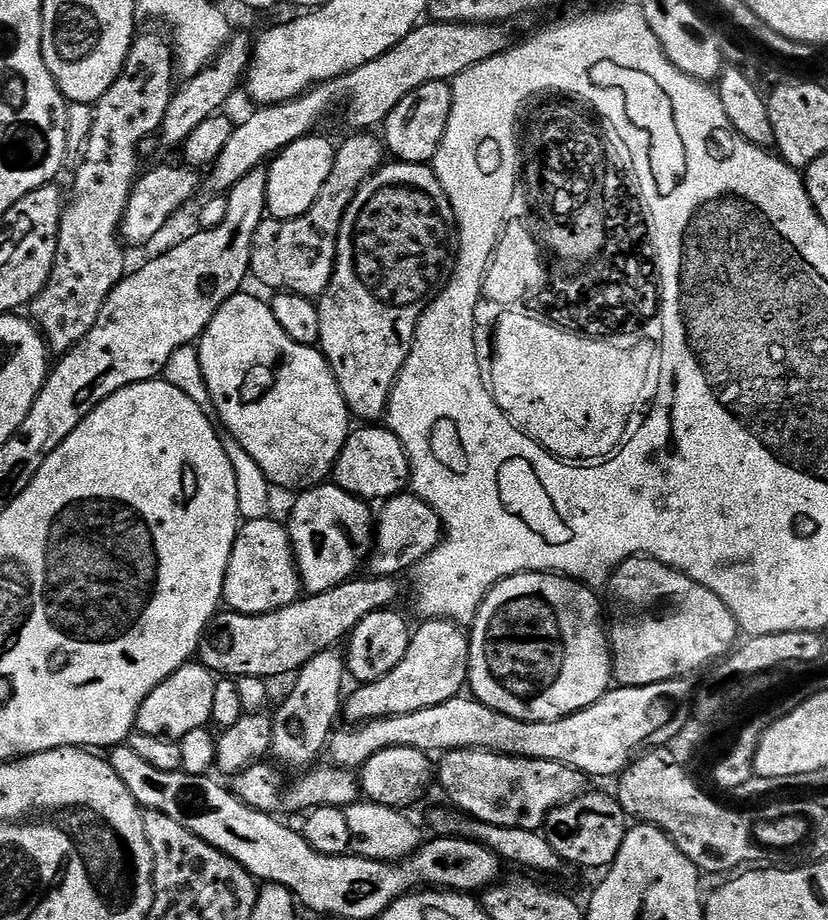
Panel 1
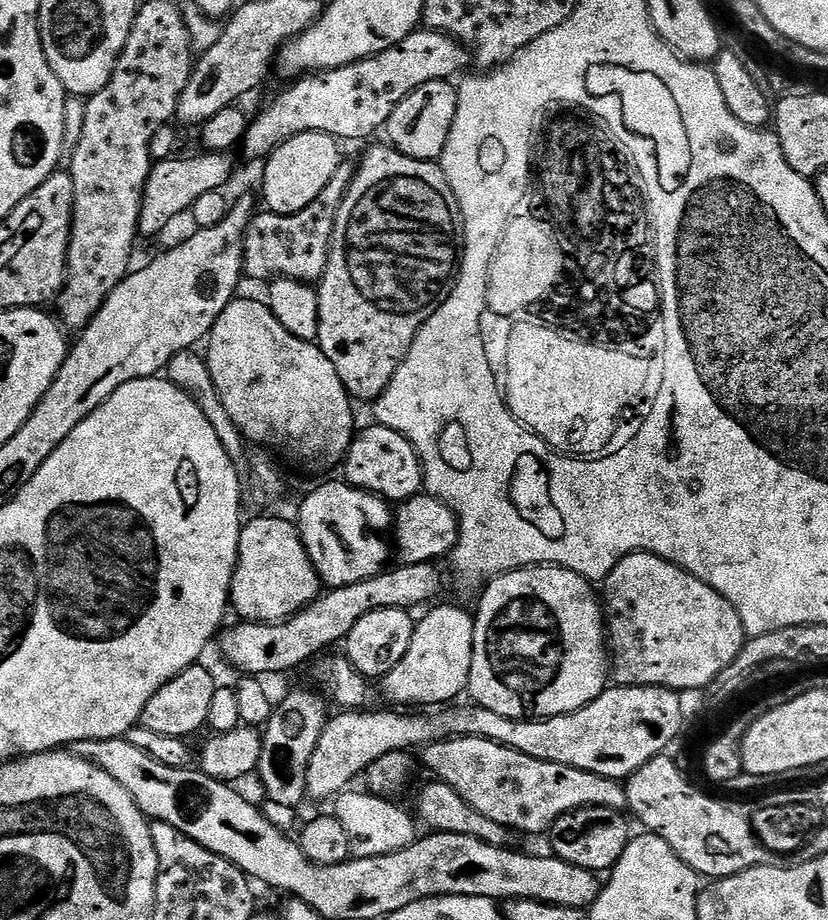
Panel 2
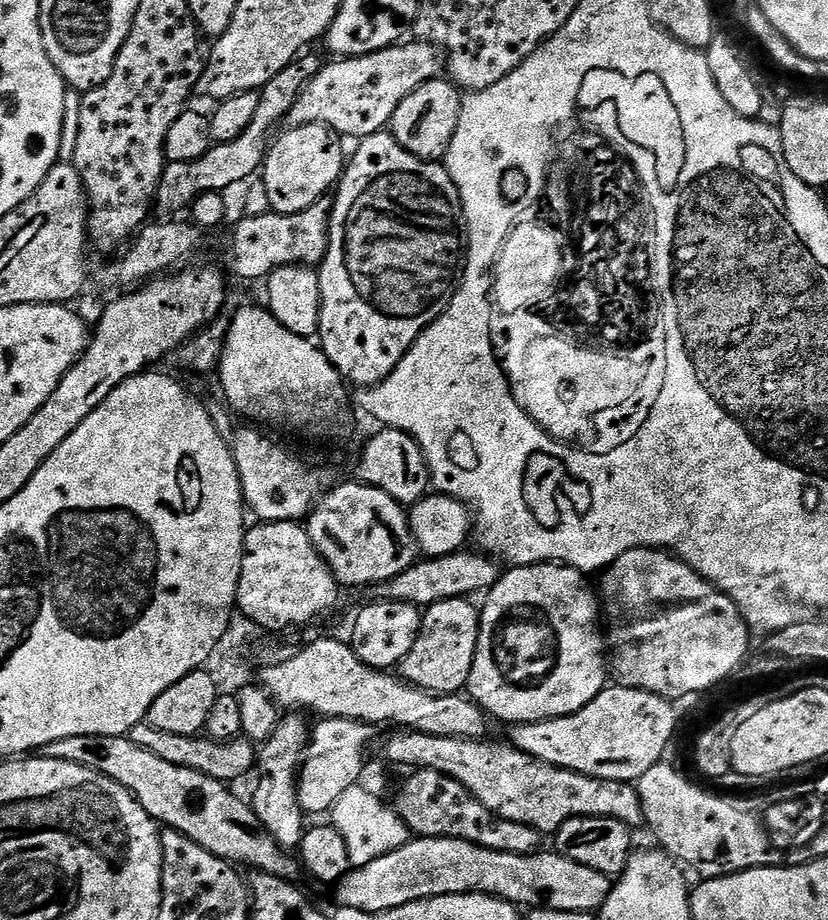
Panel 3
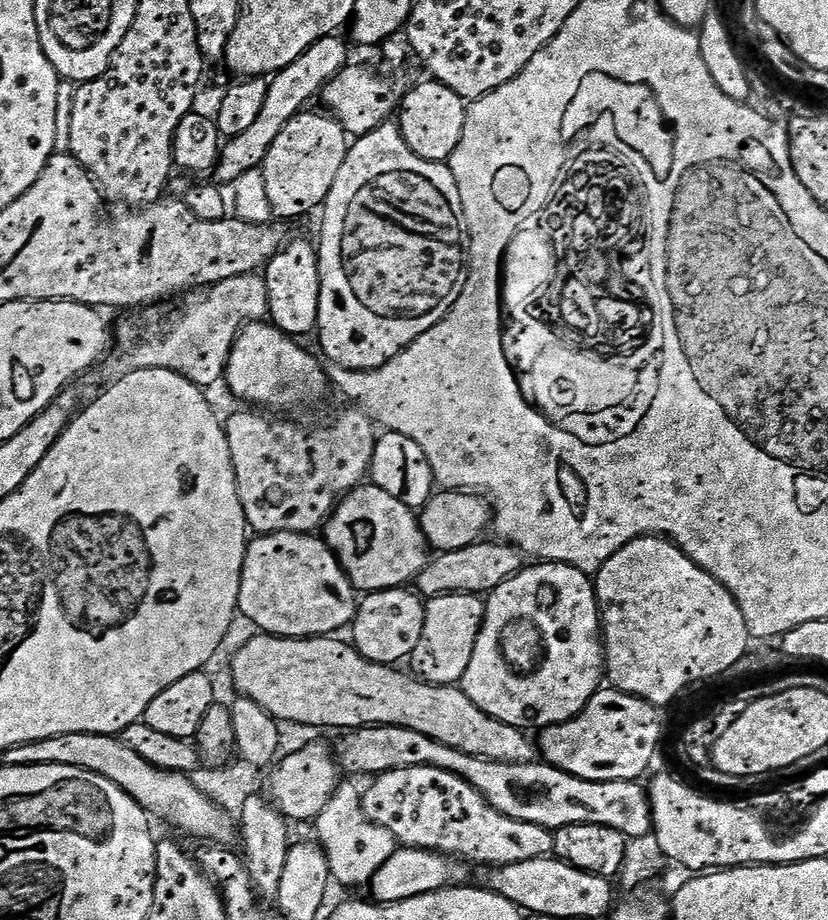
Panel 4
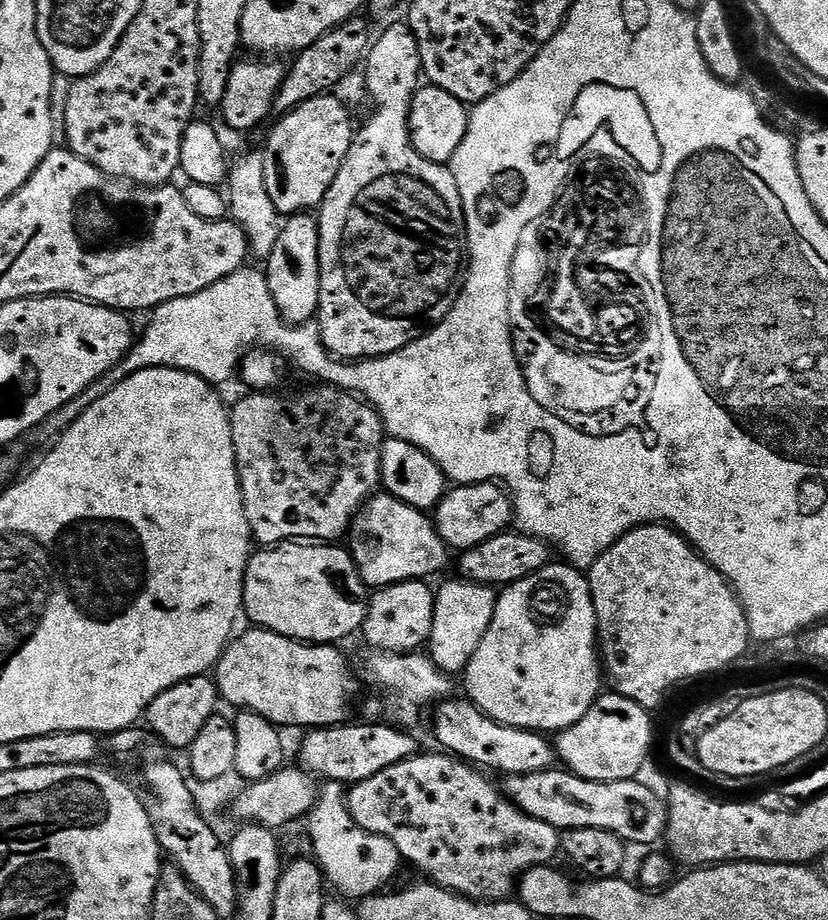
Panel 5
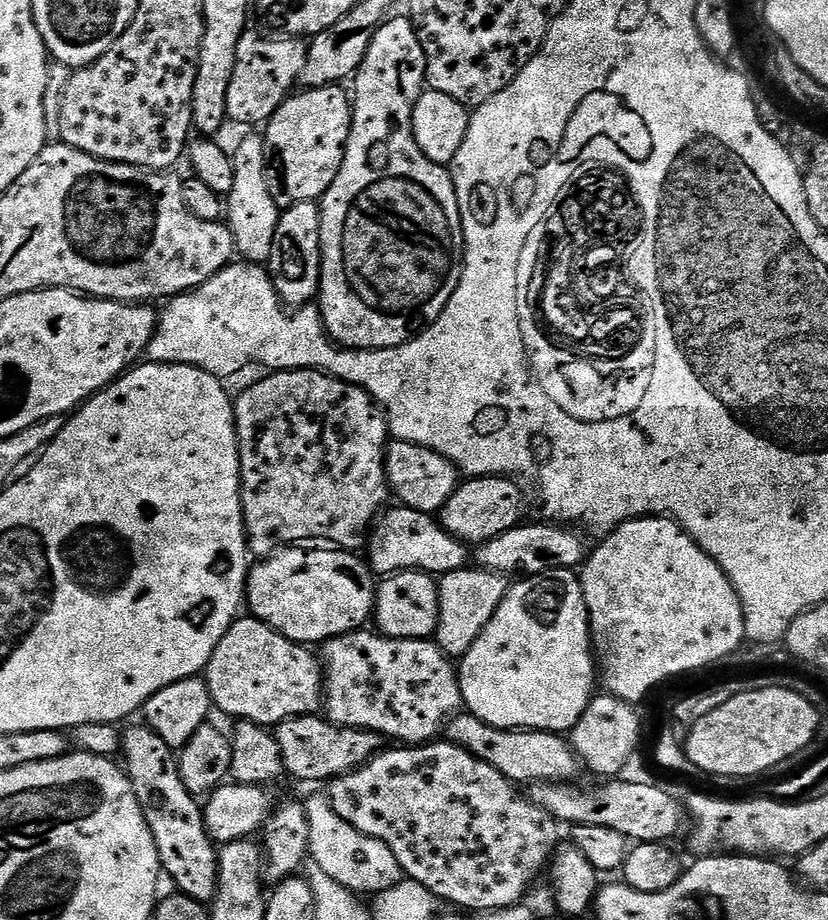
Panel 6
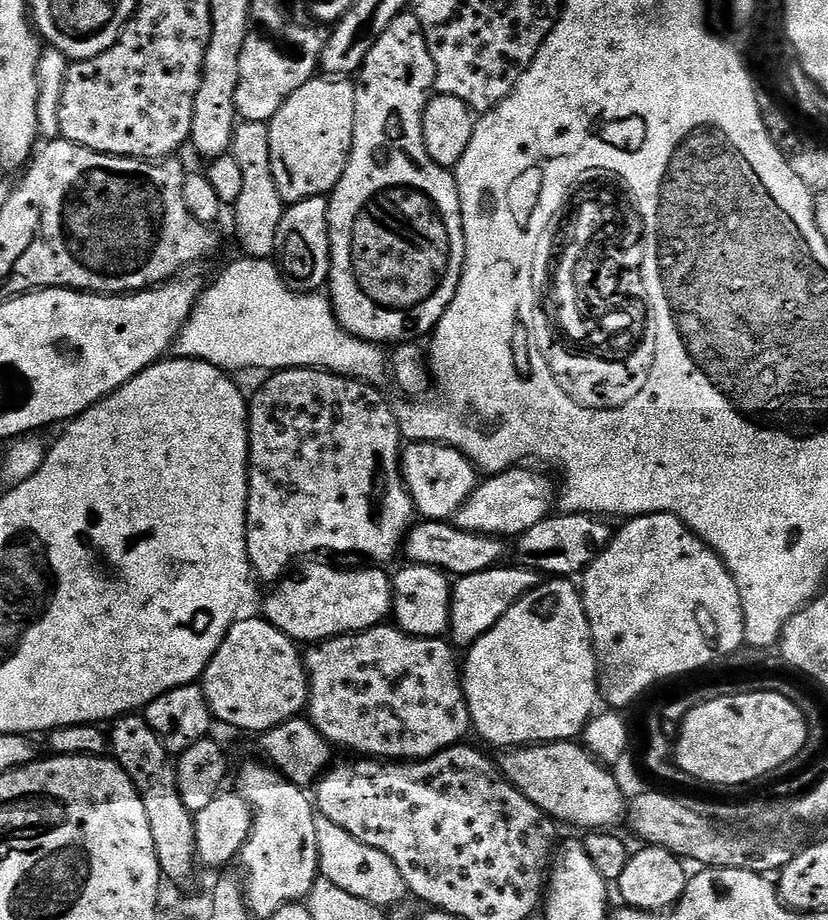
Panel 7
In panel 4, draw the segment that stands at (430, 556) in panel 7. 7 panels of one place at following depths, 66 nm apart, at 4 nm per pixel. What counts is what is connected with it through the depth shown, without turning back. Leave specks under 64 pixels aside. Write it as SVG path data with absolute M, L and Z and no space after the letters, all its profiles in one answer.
M371 482L361 484L336 505L331 516L324 522L322 539L338 558L342 570L350 578L352 587L360 594L411 585L416 577L422 574L430 559L428 540L420 529L419 515L413 509L407 508L399 496L386 494L386 490Z

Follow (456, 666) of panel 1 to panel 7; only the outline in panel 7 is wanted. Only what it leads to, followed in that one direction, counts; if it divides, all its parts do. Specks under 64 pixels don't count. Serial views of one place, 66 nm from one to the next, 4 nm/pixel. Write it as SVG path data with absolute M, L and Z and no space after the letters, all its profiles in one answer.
M504 567L487 568L480 574L466 574L453 583L452 605L448 607L448 623L451 639L457 645L471 646L479 636L489 632L502 619L506 610L514 606L514 602L518 602L529 590L536 587L538 576L531 568Z

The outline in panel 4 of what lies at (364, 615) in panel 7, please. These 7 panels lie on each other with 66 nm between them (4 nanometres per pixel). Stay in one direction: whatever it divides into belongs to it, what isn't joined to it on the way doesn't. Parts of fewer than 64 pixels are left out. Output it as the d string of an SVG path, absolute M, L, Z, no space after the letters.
M266 532L260 535L257 535L255 538L249 539L248 549L246 550L246 558L244 559L244 565L242 566L242 586L238 590L238 612L241 617L245 616L246 619L249 620L250 623L253 624L253 629L259 630L263 635L266 636L285 636L288 640L306 640L310 636L331 636L333 634L340 634L340 632L349 627L351 625L352 619L356 617L356 606L358 603L358 593L355 588L352 587L352 583L350 582L350 578L344 571L342 570L342 566L338 562L338 558L333 554L332 551L328 548L327 544L324 543L323 539L319 535L309 534L307 532Z

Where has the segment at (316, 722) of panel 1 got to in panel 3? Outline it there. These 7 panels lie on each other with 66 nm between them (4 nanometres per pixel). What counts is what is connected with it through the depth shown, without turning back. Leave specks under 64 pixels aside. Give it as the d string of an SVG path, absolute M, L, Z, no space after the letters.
M292 710L281 715L270 738L259 745L254 777L256 789L252 792L250 803L252 811L259 818L264 831L276 839L277 844L285 850L296 850L300 847L300 839L306 831L306 813L300 809L296 793L296 777L300 770L300 762L304 758L304 750L308 747L310 724L299 711Z

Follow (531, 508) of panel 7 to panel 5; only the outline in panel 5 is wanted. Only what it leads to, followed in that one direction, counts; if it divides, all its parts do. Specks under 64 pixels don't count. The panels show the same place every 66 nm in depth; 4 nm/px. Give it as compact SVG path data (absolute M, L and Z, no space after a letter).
M496 482L449 487L434 509L434 523L438 534L452 550L478 546L486 542L486 538L505 531L513 520L511 495Z

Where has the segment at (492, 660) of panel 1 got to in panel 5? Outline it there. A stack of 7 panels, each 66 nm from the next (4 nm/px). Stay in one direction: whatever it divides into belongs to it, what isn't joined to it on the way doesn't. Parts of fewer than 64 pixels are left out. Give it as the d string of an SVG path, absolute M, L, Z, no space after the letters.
M560 562L548 563L545 568L538 570L534 574L530 574L530 578L522 578L518 582L507 585L497 595L496 609L494 610L494 618L490 618L490 626L486 630L486 634L482 638L482 642L478 642L478 650L474 650L474 658L470 658L468 667L462 673L464 679L464 688L467 699L471 700L477 708L481 708L483 712L492 720L497 720L500 724L505 724L511 728L527 728L529 732L539 732L541 734L559 734L564 729L574 726L585 714L590 710L590 706L596 701L597 696L601 695L600 676L602 680L602 660L598 655L598 633L596 630L596 611L594 610L594 602L590 594L590 586L588 585L587 575L581 569L567 563Z

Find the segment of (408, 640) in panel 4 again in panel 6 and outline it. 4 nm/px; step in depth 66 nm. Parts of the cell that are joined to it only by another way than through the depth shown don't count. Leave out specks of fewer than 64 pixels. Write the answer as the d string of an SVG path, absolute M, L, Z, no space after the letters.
M396 572L381 579L376 590L375 631L398 640L433 639L440 613L439 589L437 577L426 572Z

